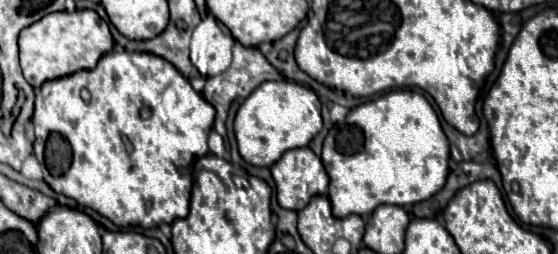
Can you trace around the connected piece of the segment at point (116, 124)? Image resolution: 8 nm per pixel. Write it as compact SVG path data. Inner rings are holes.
M110 51L102 55L96 69L46 81L38 89L32 117L36 137L33 154L46 165L48 173L44 175L44 181L56 193L72 197L80 205L98 211L118 227L156 227L188 215L190 189L194 181L192 165L198 157L208 153L208 135L214 115L214 107L204 101L204 97L192 89L188 79L166 59L152 53ZM84 87L90 91L88 103L80 97ZM142 105L152 111L150 119L140 117L138 111ZM52 131L64 135L70 143L66 159L46 155L46 139Z

